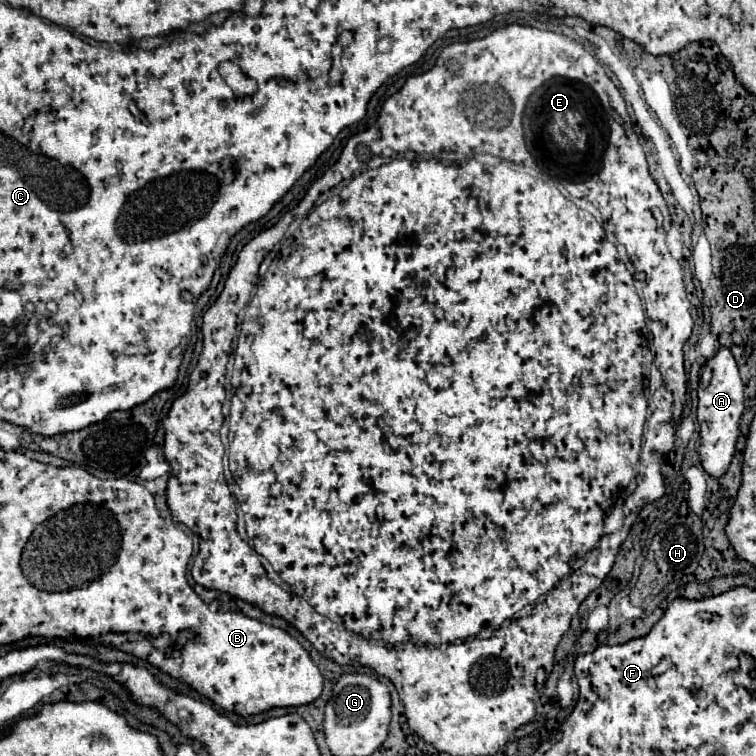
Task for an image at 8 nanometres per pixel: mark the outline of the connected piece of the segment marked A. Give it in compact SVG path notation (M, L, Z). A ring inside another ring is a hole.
M720 349L712 359L706 361L706 367L712 371L712 379L708 385L702 385L698 389L698 423L700 423L700 461L702 467L712 475L720 477L726 473L732 455L734 445L740 435L740 417L744 411L744 391L742 381L738 375L736 361L730 353L730 349Z

